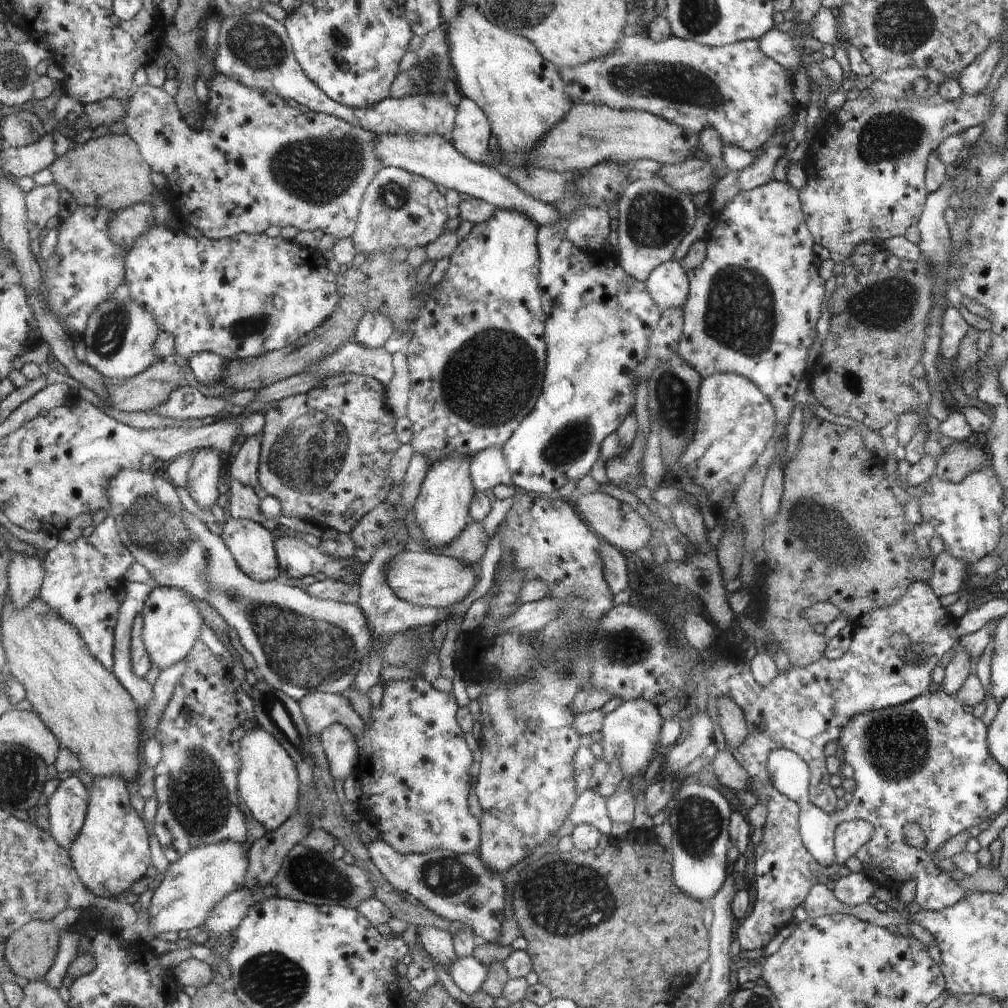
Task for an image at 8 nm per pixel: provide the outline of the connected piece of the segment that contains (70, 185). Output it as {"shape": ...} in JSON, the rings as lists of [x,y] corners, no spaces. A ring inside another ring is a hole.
{"shape":[[[108,133],[92,138],[84,146],[61,155],[50,169],[54,182],[72,192],[82,206],[109,208],[118,212],[136,204],[150,204],[156,196],[153,168],[142,154],[138,142],[128,134]]]}

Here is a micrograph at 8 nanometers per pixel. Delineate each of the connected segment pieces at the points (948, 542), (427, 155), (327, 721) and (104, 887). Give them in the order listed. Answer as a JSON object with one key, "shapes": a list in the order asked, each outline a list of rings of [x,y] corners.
{"shapes":[[[[992,465],[952,484],[935,474],[926,480],[926,490],[916,498],[922,523],[929,524],[944,542],[944,550],[964,562],[975,565],[983,556],[996,550],[1000,542],[1000,516],[1004,512],[1004,488]]],[[[439,134],[425,135],[378,135],[378,148],[374,148],[374,153],[378,154],[378,160],[386,167],[396,166],[408,169],[414,174],[426,177],[438,186],[456,190],[458,194],[466,194],[470,198],[486,201],[487,204],[498,208],[514,209],[516,212],[525,213],[532,217],[539,226],[550,226],[562,219],[562,214],[553,204],[544,204],[540,200],[534,200],[532,196],[524,194],[516,184],[510,182],[501,170],[494,170],[484,163],[476,163],[462,156],[454,148],[451,141],[446,140]]],[[[313,692],[299,700],[300,710],[311,734],[319,736],[331,724],[343,724],[353,735],[362,732],[364,721],[354,711],[346,694]]],[[[95,777],[89,790],[93,797],[89,815],[81,838],[71,850],[74,866],[94,894],[104,898],[118,898],[138,880],[146,877],[148,868],[152,866],[150,834],[146,822],[132,806],[125,780],[118,777]]]]}

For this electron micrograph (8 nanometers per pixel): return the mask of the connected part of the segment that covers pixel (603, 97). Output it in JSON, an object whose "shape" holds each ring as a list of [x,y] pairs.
{"shape":[[[625,35],[625,38],[621,40],[621,48],[616,52],[616,54],[609,56],[606,59],[592,59],[589,63],[586,64],[580,64],[580,66],[577,67],[570,67],[570,66],[562,66],[560,68],[560,73],[562,75],[562,80],[565,80],[565,83],[568,85],[568,93],[570,100],[573,100],[574,103],[584,103],[584,104],[601,104],[606,105],[608,108],[617,108],[617,110],[638,110],[638,112],[649,112],[652,114],[652,116],[659,116],[660,118],[663,118],[665,121],[670,121],[672,124],[678,125],[682,129],[686,129],[689,133],[696,133],[699,134],[701,131],[704,131],[706,128],[714,128],[718,134],[720,134],[720,140],[722,140],[723,145],[728,146],[736,146],[736,148],[742,148],[742,150],[755,153],[755,152],[762,152],[762,148],[766,148],[766,144],[770,142],[770,139],[778,130],[781,130],[782,124],[785,123],[787,119],[789,119],[790,114],[792,113],[792,105],[794,95],[793,95],[793,81],[790,80],[790,74],[792,73],[794,75],[794,72],[788,72],[786,68],[784,68],[781,64],[778,64],[777,62],[774,62],[771,58],[768,58],[761,50],[758,48],[758,41],[757,40],[746,40],[742,42],[737,43],[728,43],[724,46],[719,47],[709,47],[706,45],[702,45],[698,43],[697,41],[692,40],[684,40],[682,38],[674,37],[671,35],[666,40],[661,41],[655,41],[653,37],[646,35]]]}

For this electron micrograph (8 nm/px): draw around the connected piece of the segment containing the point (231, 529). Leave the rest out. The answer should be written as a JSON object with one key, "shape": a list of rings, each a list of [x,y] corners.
{"shape":[[[228,517],[222,534],[246,576],[258,582],[280,579],[272,534],[252,520]]]}

